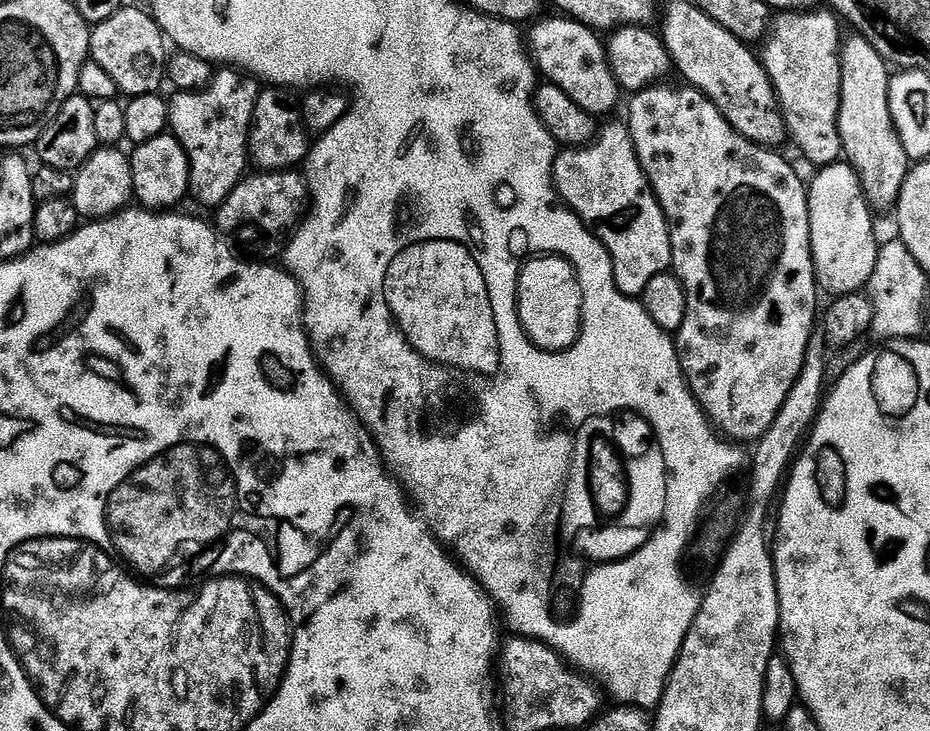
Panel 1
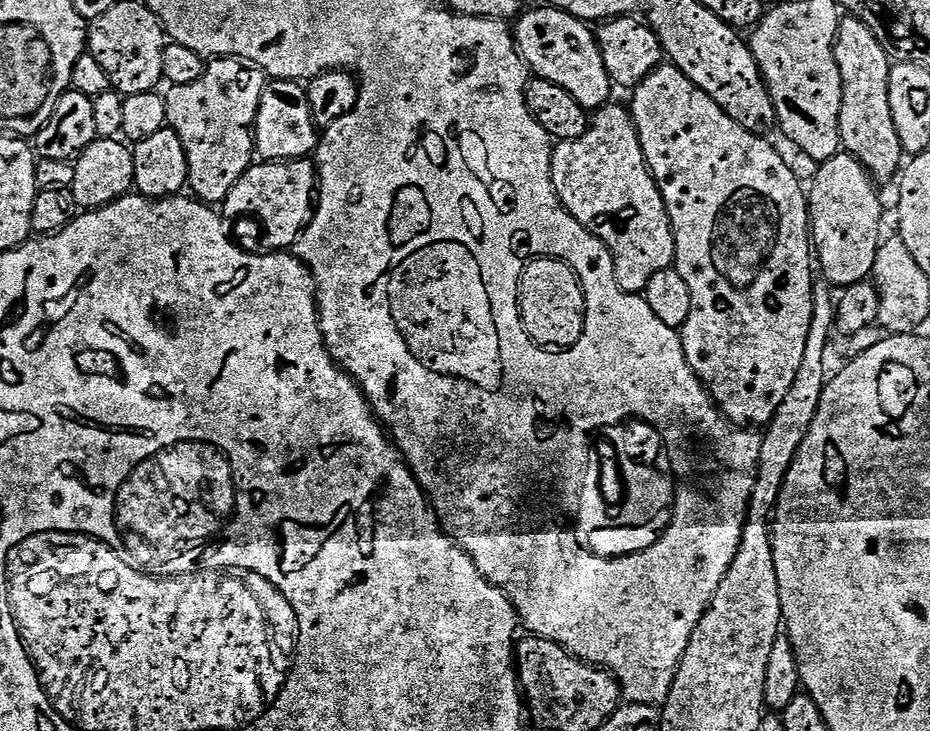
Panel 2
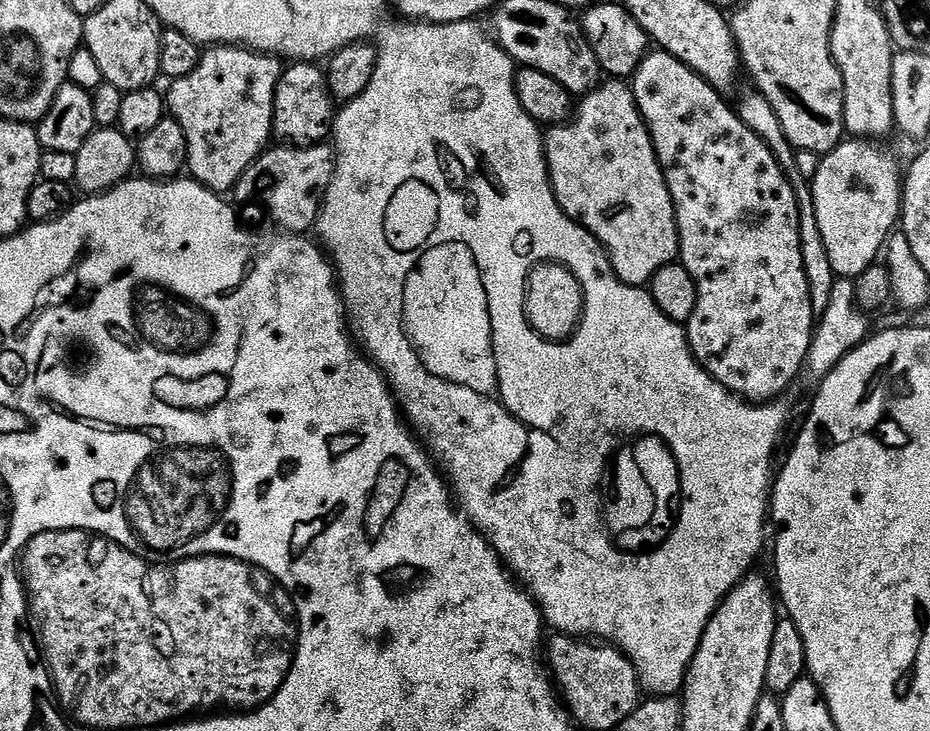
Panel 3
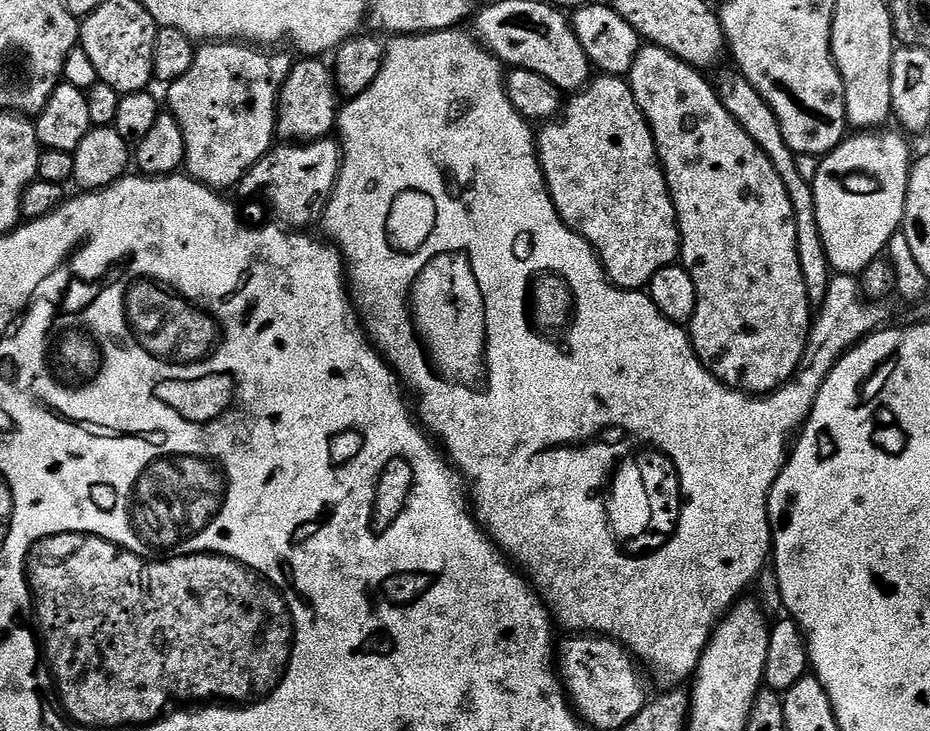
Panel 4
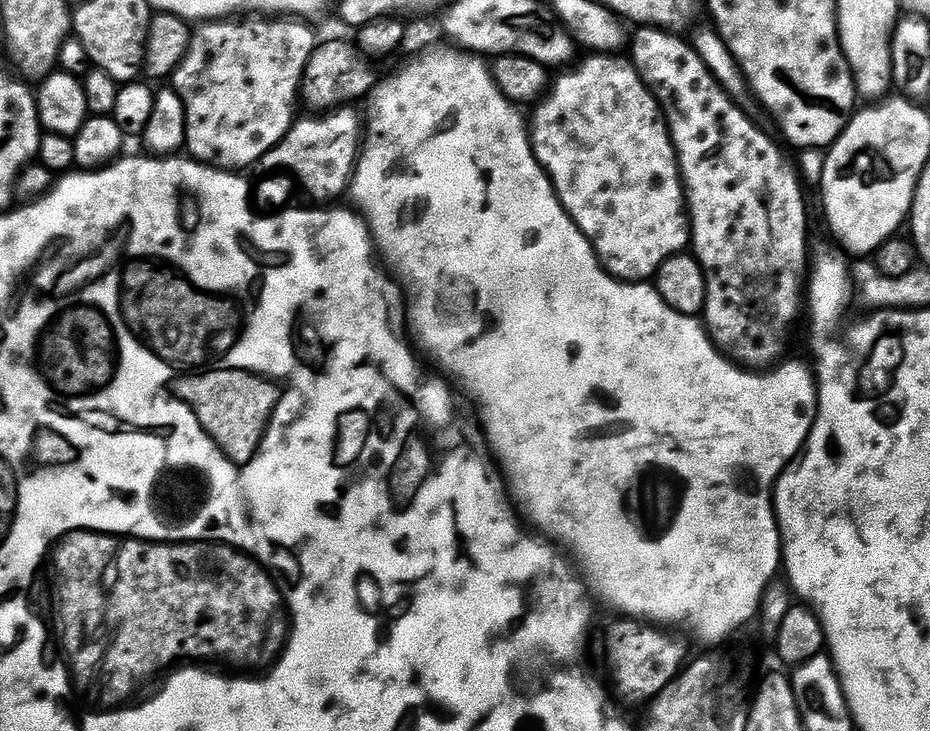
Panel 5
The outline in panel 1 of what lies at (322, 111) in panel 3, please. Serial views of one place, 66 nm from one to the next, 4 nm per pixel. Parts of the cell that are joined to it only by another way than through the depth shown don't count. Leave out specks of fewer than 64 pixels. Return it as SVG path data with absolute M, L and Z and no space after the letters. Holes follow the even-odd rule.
M268 86L257 95L252 118L252 131L248 133L248 155L253 165L257 164L264 174L295 169L303 165L309 151L310 138L304 131L299 107L287 91Z

